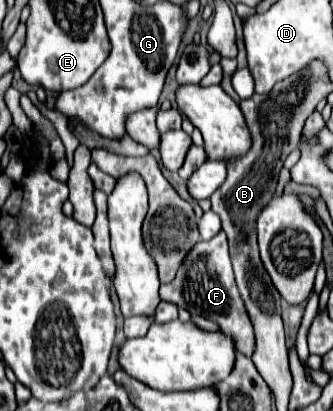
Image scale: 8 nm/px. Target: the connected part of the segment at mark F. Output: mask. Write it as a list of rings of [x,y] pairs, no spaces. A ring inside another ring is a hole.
[[[223,230],[215,238],[211,238],[209,242],[199,242],[187,254],[175,280],[169,284],[163,284],[159,292],[161,292],[161,300],[169,300],[169,302],[177,304],[179,308],[185,308],[193,318],[203,316],[203,318],[209,318],[211,322],[217,322],[221,332],[231,334],[235,338],[239,352],[243,352],[249,358],[253,356],[253,350],[255,350],[253,322],[249,322],[249,314],[245,310],[245,304],[241,302],[241,294],[239,294],[235,278],[233,278],[229,246],[227,246],[227,238],[225,238]],[[201,260],[207,266],[205,276],[201,276],[201,266],[197,264]]]

